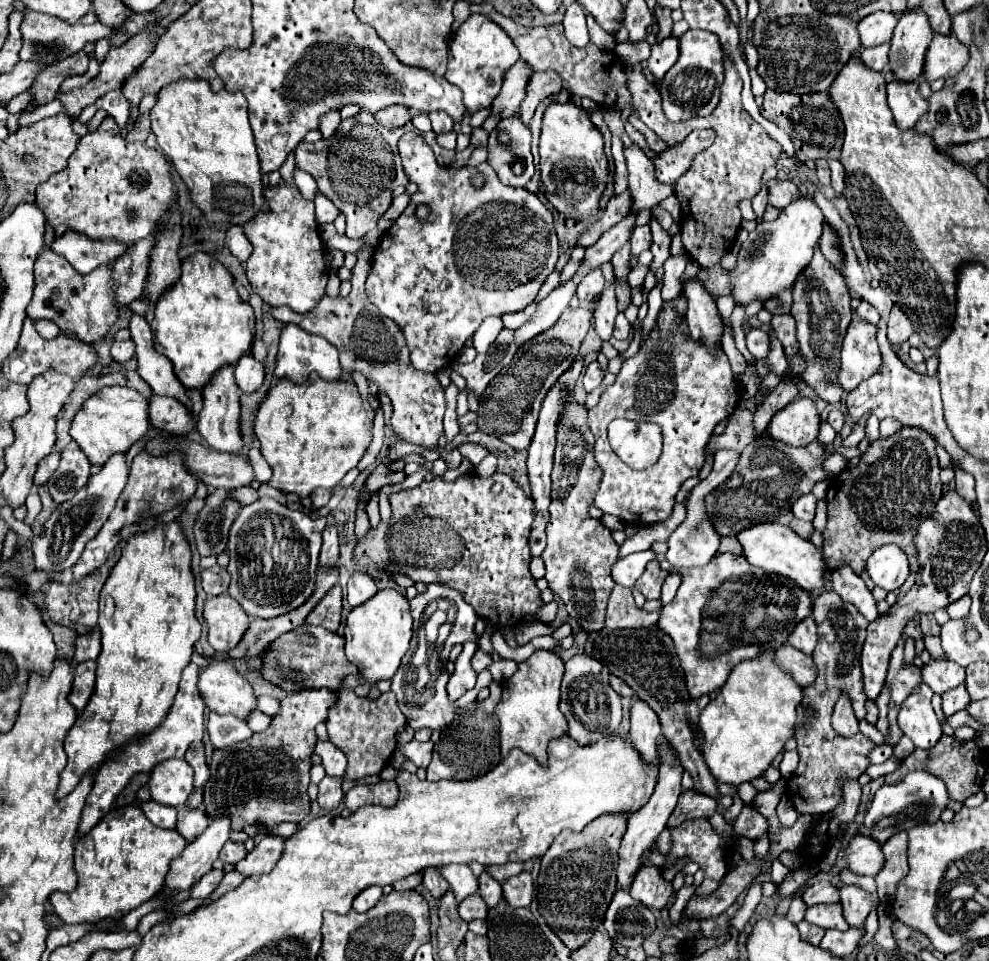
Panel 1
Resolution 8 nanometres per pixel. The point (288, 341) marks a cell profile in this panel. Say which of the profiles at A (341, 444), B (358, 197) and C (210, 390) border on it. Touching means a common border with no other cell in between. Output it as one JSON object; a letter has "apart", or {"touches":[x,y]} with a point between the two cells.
{"A":{"touches":[308,379]},"B":"apart","C":"apart"}

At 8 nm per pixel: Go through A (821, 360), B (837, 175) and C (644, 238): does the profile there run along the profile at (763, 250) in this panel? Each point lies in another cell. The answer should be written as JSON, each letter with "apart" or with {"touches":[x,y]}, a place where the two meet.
{"A":{"touches":[802,271]},"B":"apart","C":"apart"}

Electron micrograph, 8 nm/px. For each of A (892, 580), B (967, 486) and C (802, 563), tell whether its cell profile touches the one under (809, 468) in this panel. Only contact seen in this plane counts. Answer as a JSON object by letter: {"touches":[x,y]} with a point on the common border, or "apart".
{"A":"apart","B":"apart","C":{"touches":[755,524]}}

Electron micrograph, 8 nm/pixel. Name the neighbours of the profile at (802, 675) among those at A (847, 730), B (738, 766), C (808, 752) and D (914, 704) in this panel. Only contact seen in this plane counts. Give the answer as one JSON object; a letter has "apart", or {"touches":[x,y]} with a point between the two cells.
{"A":"apart","B":{"touches":[785,672]},"C":{"touches":[816,672]},"D":"apart"}

